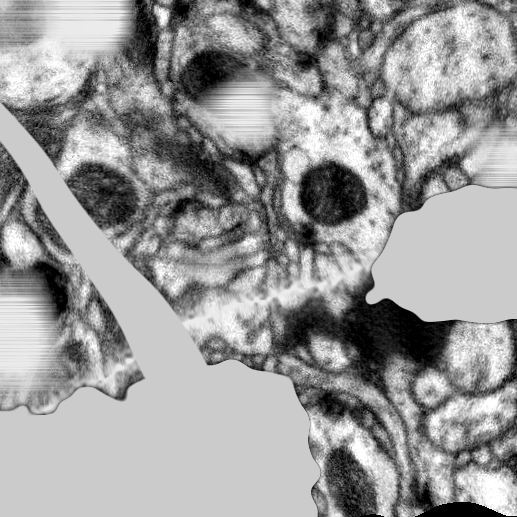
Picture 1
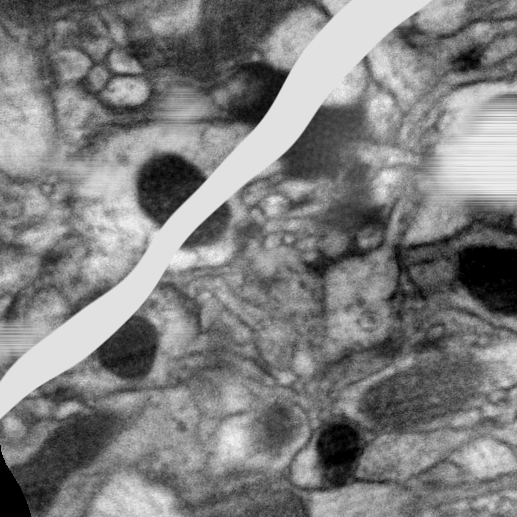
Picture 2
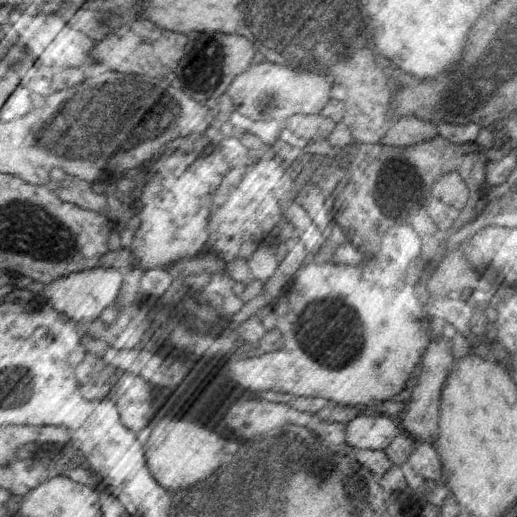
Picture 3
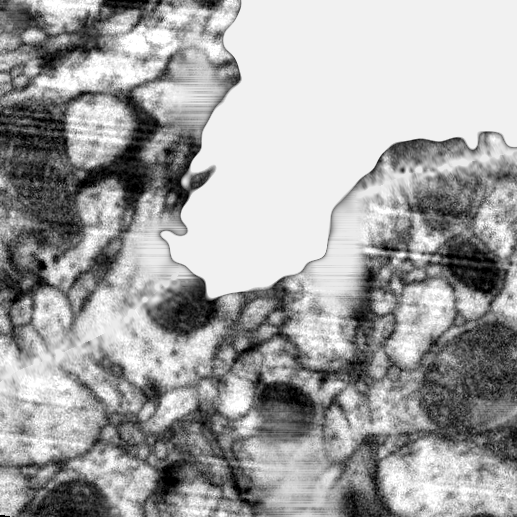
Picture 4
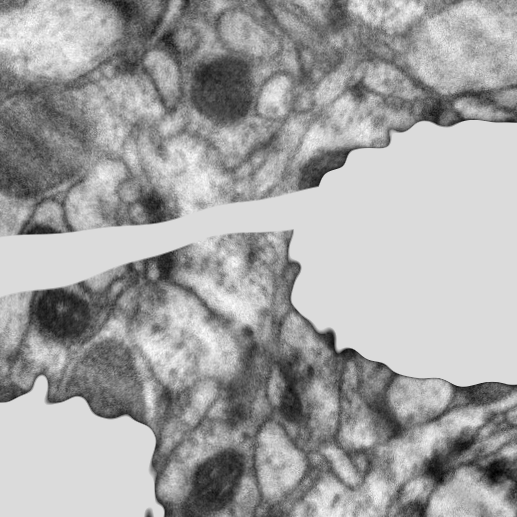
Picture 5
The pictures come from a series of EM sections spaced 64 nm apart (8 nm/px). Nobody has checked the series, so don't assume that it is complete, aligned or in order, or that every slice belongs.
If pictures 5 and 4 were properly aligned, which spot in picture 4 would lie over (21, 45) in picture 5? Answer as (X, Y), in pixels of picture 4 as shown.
(466, 482)

